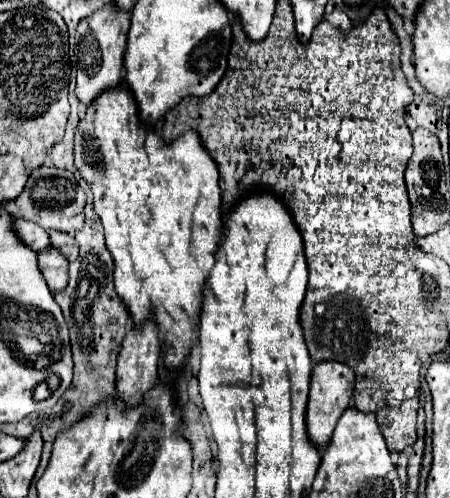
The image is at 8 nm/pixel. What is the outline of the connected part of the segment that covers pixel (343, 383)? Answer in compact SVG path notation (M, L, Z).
M339 362L315 364L313 376L311 376L309 402L307 402L307 434L313 442L313 446L321 448L331 440L331 434L335 430L339 416L349 408L349 402L353 396L353 386L355 386L355 376L353 376L353 370L349 370L349 366L339 364Z

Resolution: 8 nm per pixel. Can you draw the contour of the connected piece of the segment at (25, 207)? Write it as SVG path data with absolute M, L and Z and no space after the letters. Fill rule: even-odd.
M41 166L29 176L25 190L15 200L9 200L1 206L15 218L33 220L35 224L39 224L45 230L59 230L59 232L73 234L81 230L85 224L85 214L83 214L85 202L87 202L87 194L79 186L73 172Z

